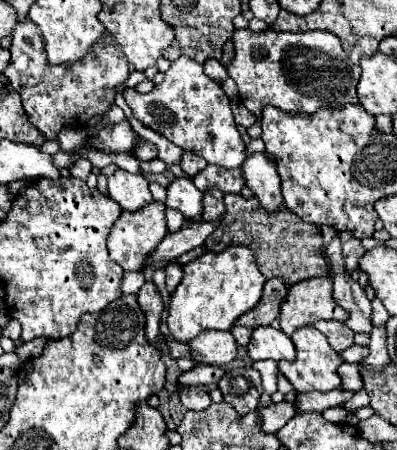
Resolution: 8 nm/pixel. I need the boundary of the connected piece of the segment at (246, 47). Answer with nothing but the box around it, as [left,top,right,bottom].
[228,30,360,138]

